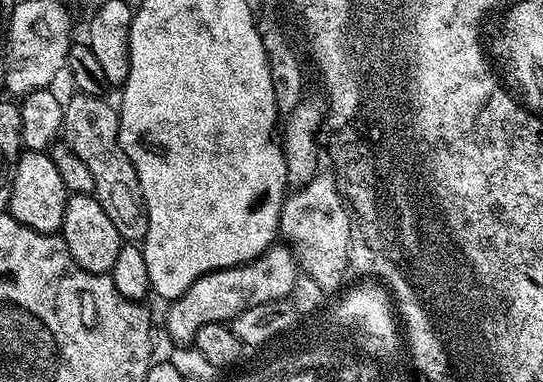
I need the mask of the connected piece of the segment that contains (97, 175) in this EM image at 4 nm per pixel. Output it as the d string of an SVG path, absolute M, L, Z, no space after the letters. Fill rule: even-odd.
M75 94L71 101L68 99L63 105L61 140L62 143L69 146L69 150L73 150L73 154L77 154L77 158L81 158L81 162L85 162L89 174L93 174L93 186L95 187L93 195L101 202L101 210L109 214L113 226L117 226L117 234L124 242L142 242L147 233L147 207L143 201L141 182L137 178L137 170L133 170L133 162L129 162L125 150L121 150L119 114L116 105L114 103L106 104L105 101L103 96L84 96L82 94Z

